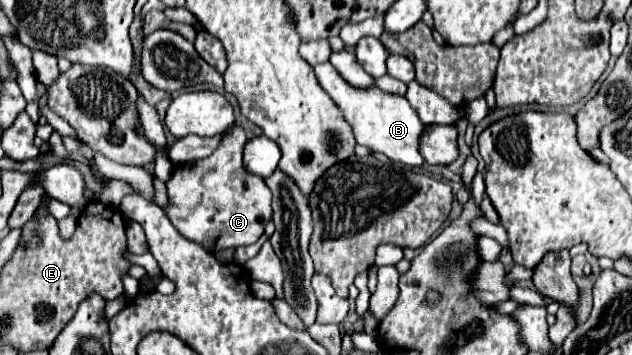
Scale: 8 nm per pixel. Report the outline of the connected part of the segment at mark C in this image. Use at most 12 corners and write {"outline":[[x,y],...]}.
{"outline":[[244,128],[176,166],[164,214],[208,252],[258,242],[270,188]]}

